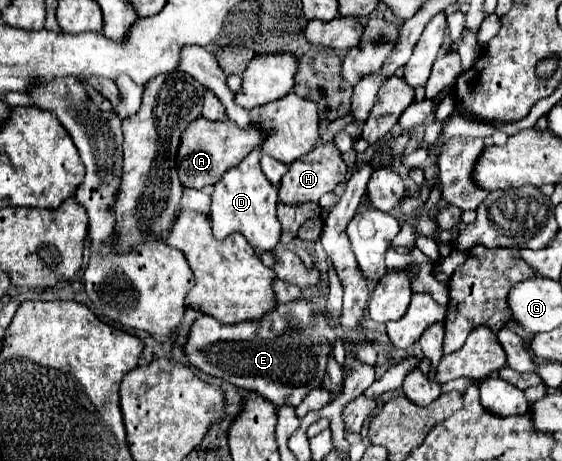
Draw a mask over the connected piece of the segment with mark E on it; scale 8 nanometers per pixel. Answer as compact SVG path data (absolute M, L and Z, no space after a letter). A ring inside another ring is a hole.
M316 302L280 304L276 314L268 314L260 324L224 326L212 316L200 316L192 322L184 354L188 364L204 374L222 378L238 388L258 392L268 402L282 406L298 406L312 390L322 384L326 374L326 358L336 340Z

